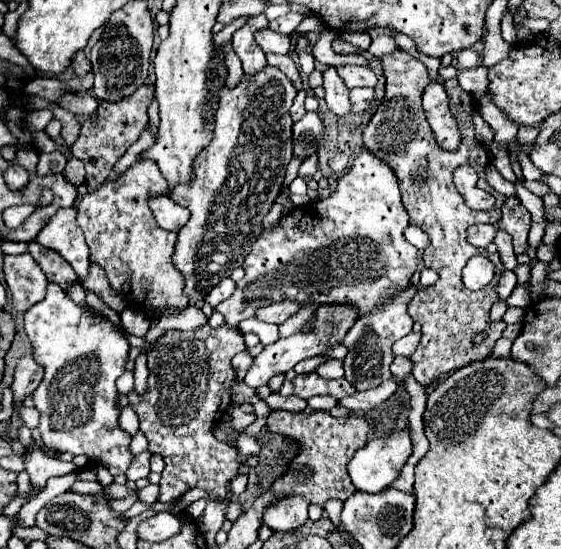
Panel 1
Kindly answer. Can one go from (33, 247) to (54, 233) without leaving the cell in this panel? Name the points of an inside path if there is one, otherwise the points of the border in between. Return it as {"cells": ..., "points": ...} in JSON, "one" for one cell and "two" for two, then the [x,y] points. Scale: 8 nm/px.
{"cells":"two","points":[[36,239],[36,242],[39,242],[42,246],[59,252],[60,256],[63,256],[64,260],[67,260],[73,269]]}

